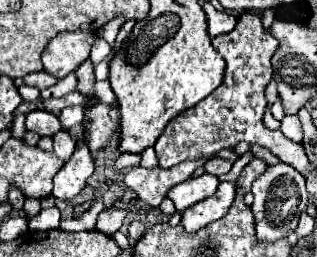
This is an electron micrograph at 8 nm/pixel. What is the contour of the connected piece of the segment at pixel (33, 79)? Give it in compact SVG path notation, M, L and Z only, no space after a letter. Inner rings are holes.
M32 72L28 76L24 76L24 84L28 86L36 86L38 90L44 90L44 88L50 88L58 82L58 78L54 78L52 74L48 72Z

